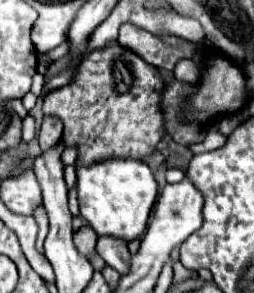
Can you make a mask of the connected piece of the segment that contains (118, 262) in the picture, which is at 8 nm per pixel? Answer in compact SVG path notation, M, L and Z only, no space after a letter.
M98 237L96 253L98 253L110 267L114 267L120 275L126 275L126 273L128 273L128 269L130 269L130 253L128 253L126 243L122 243L122 239Z

